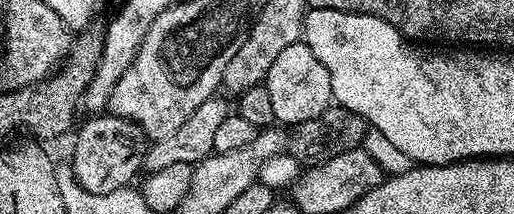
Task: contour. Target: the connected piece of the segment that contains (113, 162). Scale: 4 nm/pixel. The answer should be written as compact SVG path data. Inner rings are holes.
M93 115L76 130L77 142L73 145L74 179L93 195L106 195L128 186L145 164L147 138L141 126L133 121L112 115Z

